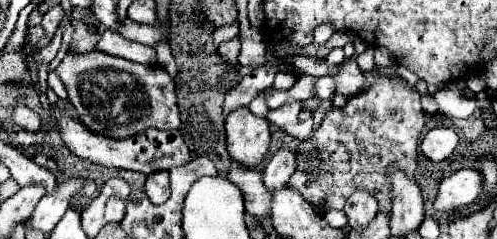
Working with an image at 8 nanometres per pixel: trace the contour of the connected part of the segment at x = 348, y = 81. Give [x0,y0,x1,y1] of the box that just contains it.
[333,37,369,97]

